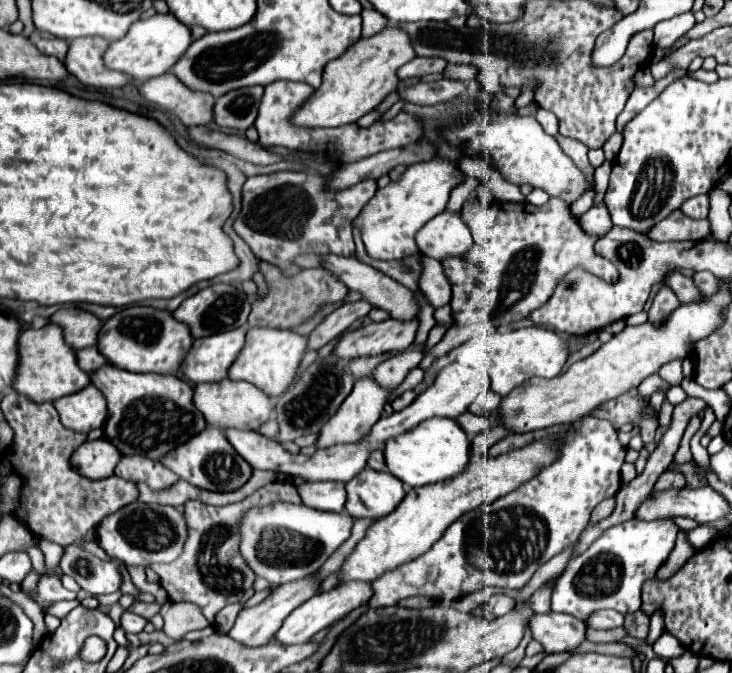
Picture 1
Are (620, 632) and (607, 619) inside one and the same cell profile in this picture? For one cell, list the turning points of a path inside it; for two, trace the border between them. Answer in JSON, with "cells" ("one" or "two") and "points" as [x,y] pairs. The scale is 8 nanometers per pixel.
{"cells":"two","points":[[587,628],[592,628],[595,630],[610,630],[615,629],[616,627],[623,626]]}

